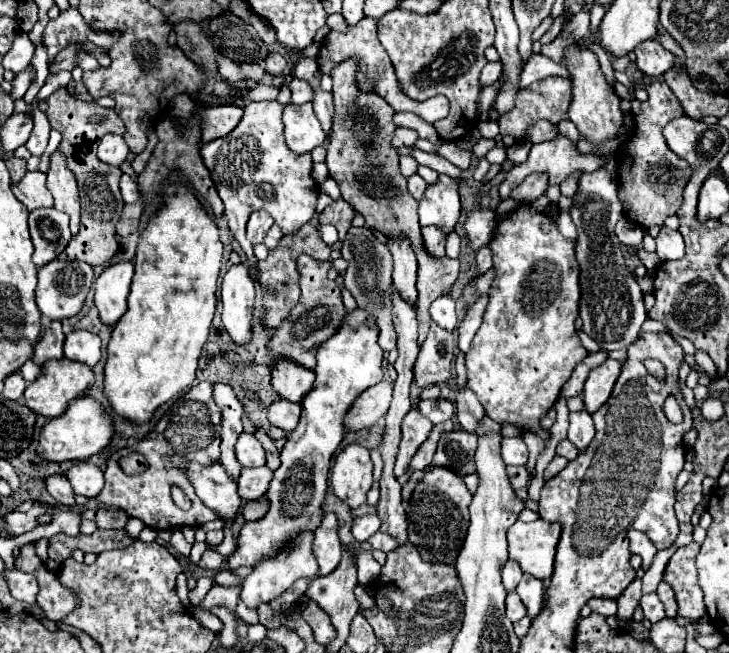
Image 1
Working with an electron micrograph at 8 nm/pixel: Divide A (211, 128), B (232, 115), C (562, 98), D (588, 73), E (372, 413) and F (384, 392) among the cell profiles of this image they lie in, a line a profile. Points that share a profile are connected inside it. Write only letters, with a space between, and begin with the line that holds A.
A B
C
D
E F

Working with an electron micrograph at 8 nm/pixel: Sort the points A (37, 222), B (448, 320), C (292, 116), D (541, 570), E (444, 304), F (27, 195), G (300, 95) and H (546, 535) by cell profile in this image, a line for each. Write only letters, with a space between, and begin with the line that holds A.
A
B E
C
D H
F
G

